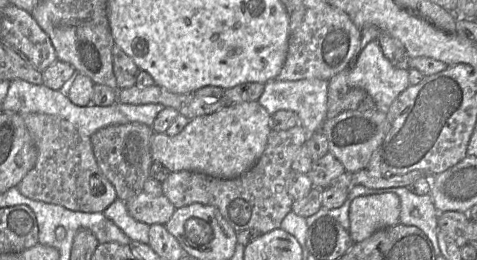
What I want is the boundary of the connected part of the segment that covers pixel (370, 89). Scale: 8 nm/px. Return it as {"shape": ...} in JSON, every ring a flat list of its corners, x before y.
{"shape":[[377,40,368,43,347,68,349,87,365,90,380,110,388,110,393,101,410,86,408,70,395,68,384,56]]}

